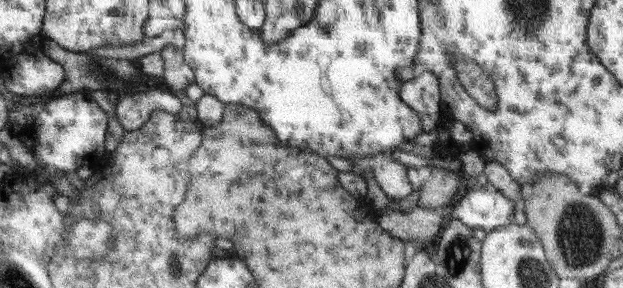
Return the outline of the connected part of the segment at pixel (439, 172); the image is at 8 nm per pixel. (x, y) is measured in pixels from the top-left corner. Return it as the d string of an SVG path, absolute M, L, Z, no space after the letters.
M437 166L429 168L431 169L431 175L427 182L422 184L417 207L439 210L449 205L453 196L459 192L463 173L461 170L439 169Z

